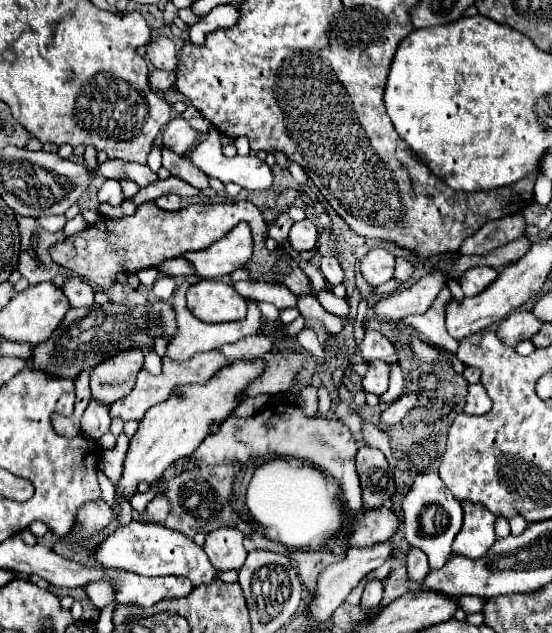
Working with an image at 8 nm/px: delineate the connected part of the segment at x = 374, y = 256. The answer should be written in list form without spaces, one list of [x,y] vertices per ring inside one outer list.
[[[371,249],[361,259],[361,275],[373,287],[387,283],[393,277],[393,267],[395,267],[395,257],[385,249]]]

